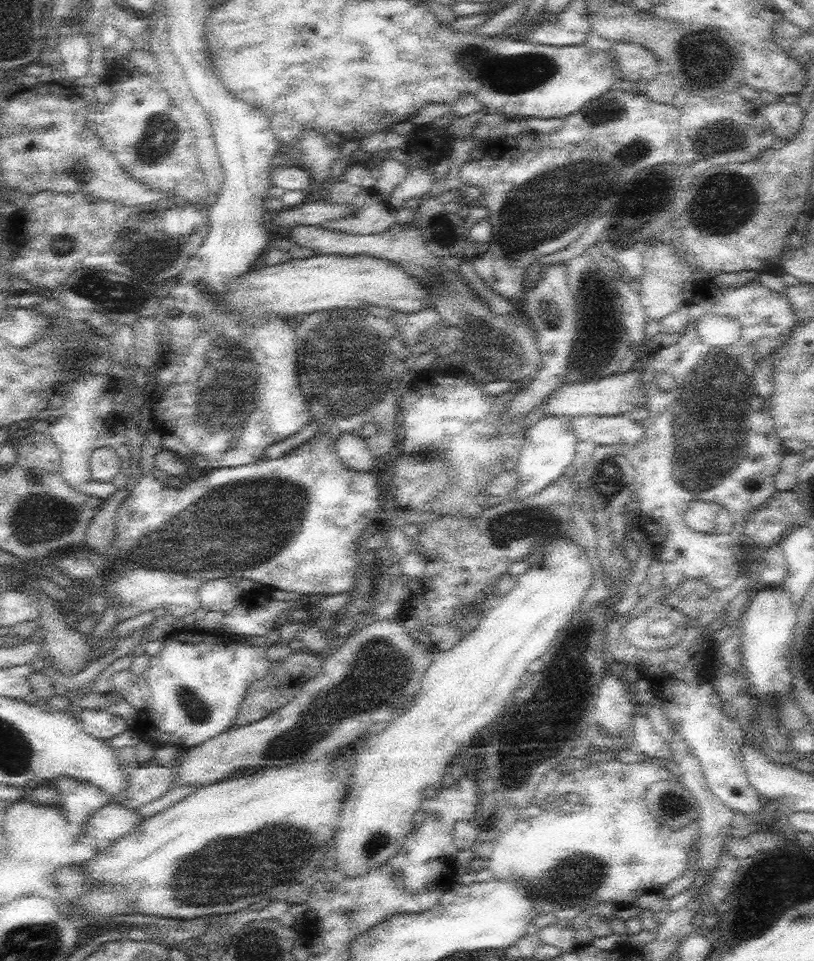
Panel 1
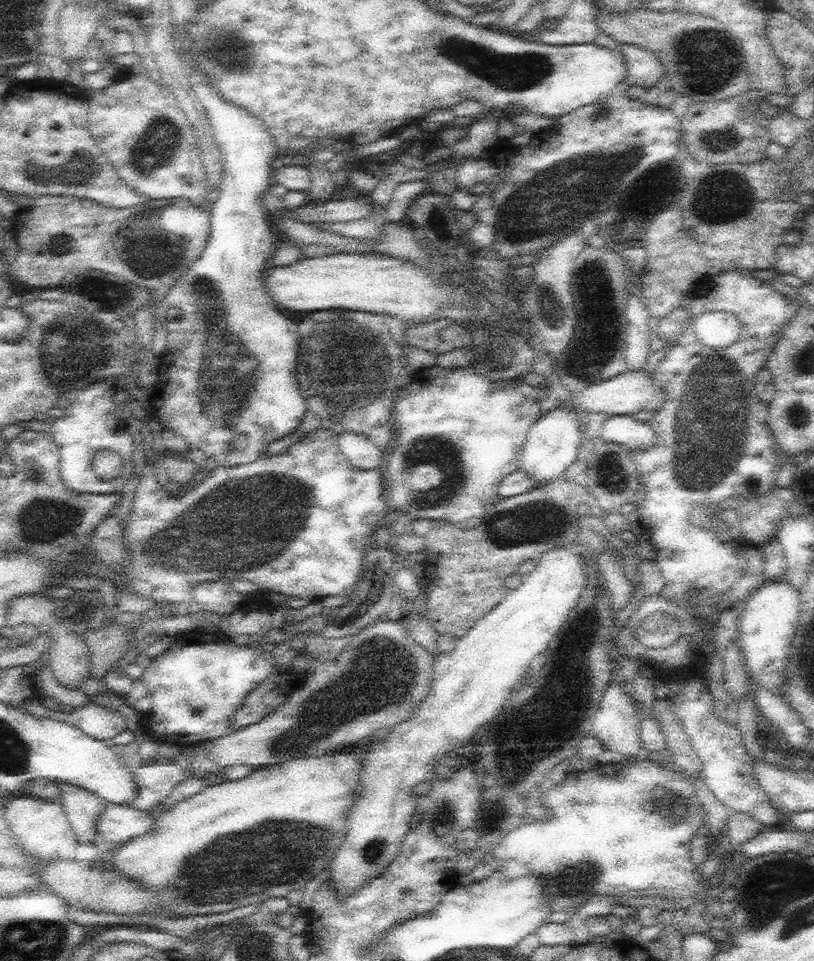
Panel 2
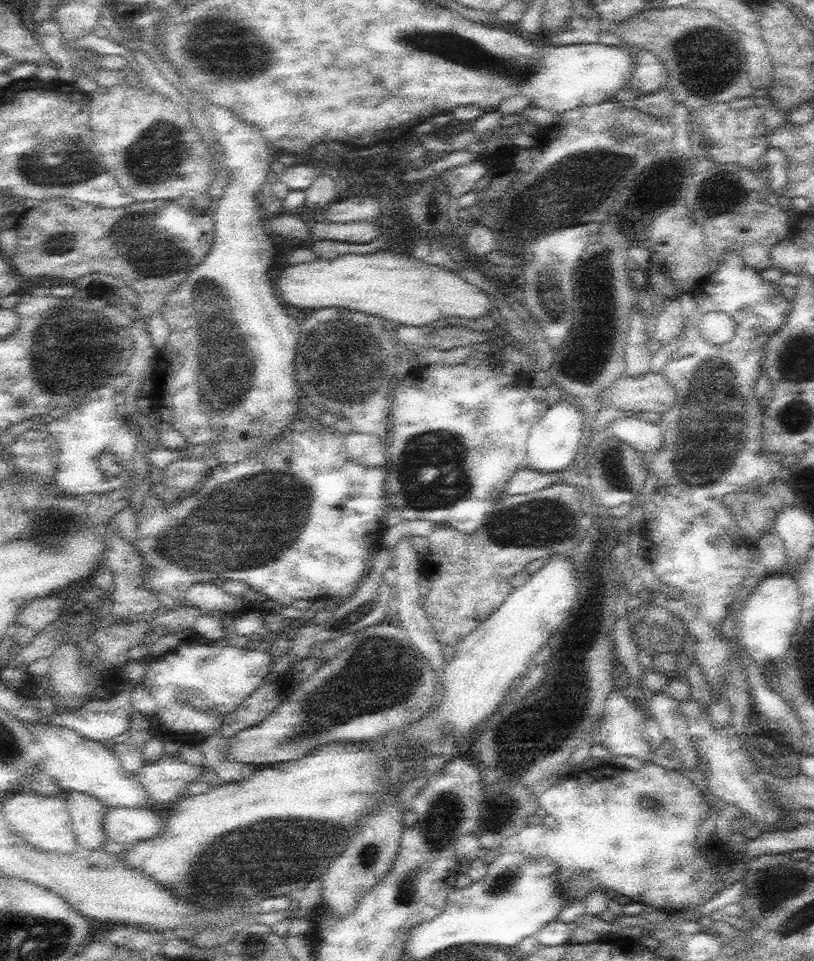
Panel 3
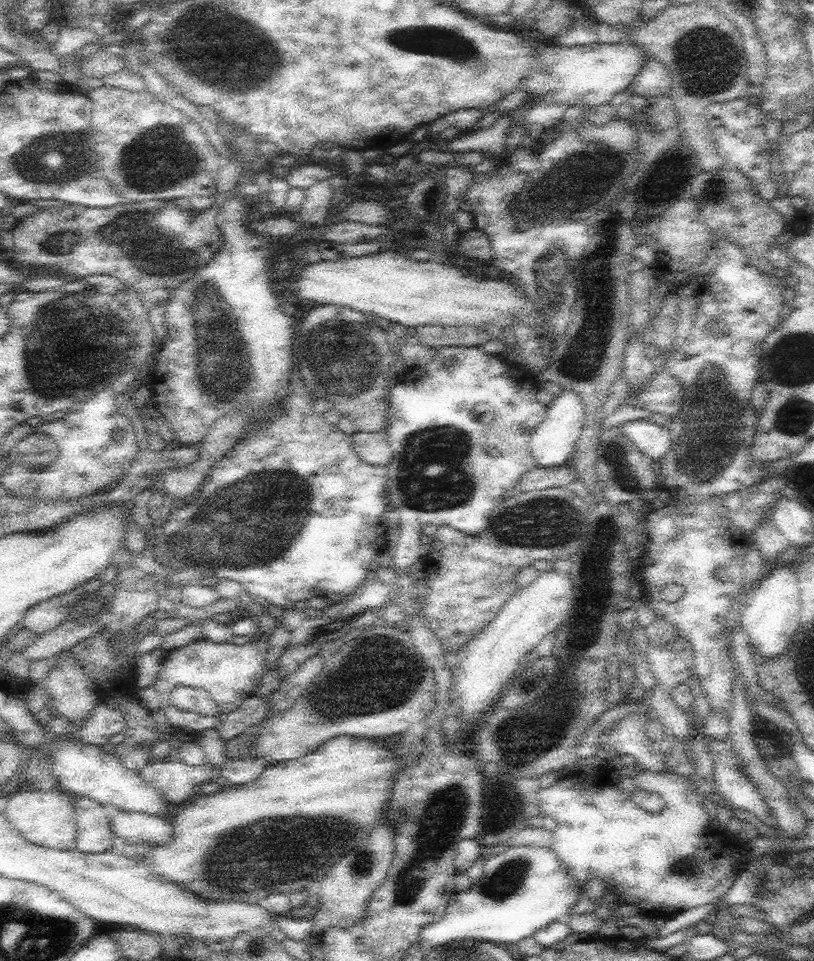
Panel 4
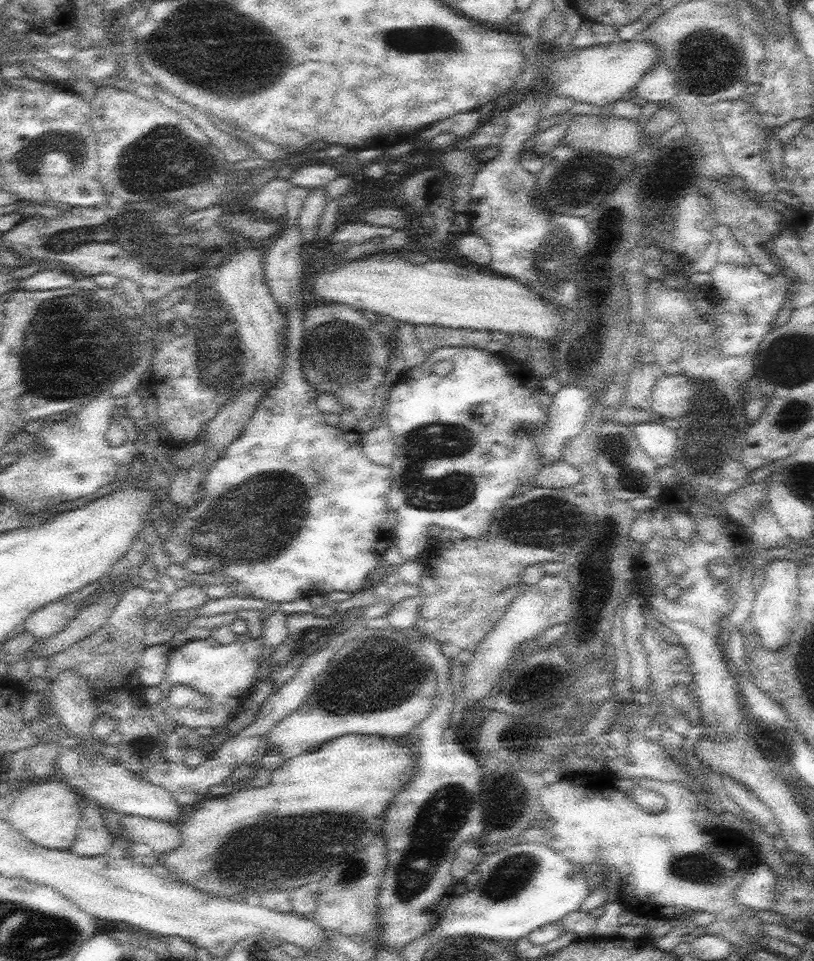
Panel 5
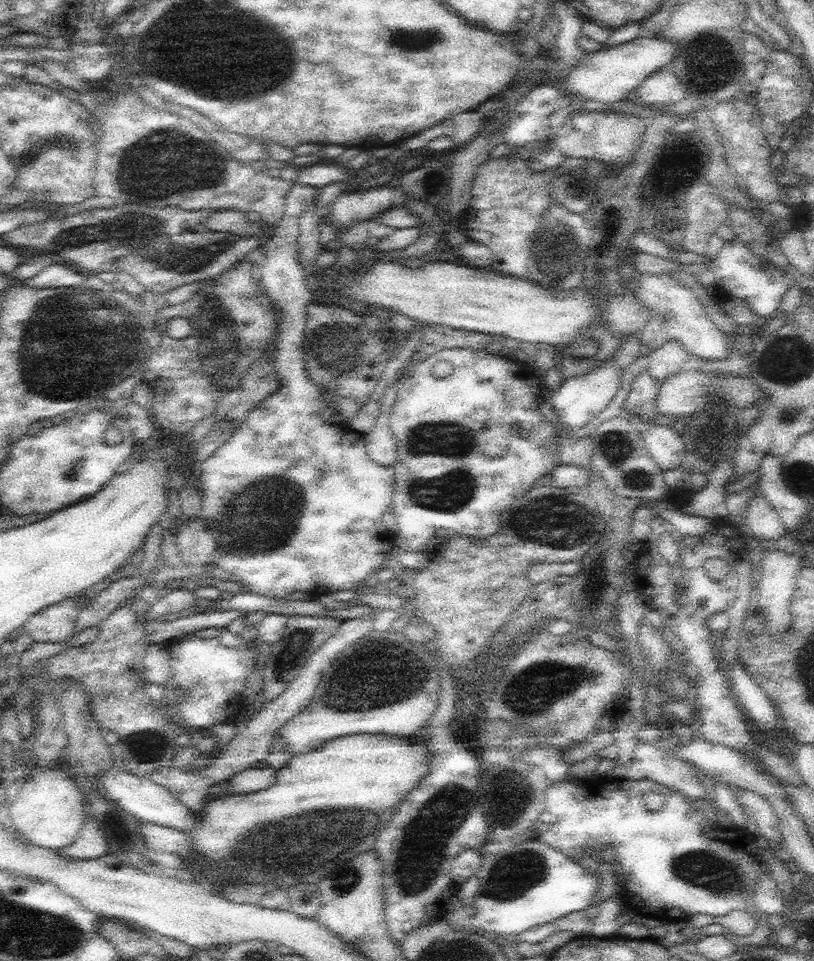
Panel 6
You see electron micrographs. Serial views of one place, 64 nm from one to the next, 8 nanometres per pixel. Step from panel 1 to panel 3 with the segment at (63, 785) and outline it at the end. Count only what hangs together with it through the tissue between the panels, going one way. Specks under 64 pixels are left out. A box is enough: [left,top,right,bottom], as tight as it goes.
[67,790,107,850]

